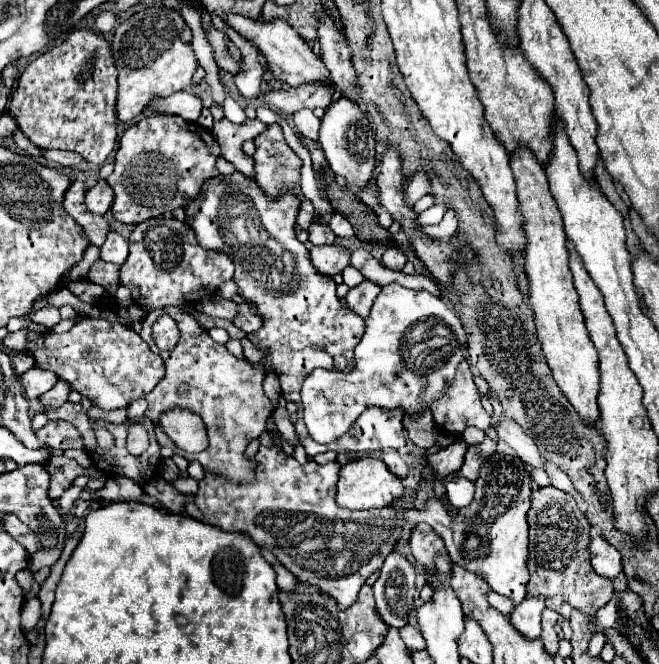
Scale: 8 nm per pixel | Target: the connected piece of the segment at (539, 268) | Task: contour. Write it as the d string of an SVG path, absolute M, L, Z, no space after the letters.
M518 149L510 159L510 167L516 177L516 195L520 201L520 209L524 213L524 233L528 237L528 247L526 247L526 271L530 277L528 301L532 303L538 341L542 345L542 353L546 357L554 381L558 383L564 397L568 397L578 417L586 425L594 427L600 417L596 403L600 389L598 353L592 339L588 337L572 281L572 271L568 267L568 249L566 249L566 233L562 227L562 215L548 189L548 179L544 169L540 169L540 165L536 165L536 159L532 159L530 155L532 153L528 153L526 149Z

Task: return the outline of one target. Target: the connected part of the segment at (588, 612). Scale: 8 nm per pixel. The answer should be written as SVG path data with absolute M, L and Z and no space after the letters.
M548 485L532 491L528 509L528 571L530 581L526 585L528 595L542 595L548 609L560 609L562 603L580 609L588 619L594 619L596 611L604 607L612 597L612 581L596 577L588 565L590 523L578 509L576 501Z

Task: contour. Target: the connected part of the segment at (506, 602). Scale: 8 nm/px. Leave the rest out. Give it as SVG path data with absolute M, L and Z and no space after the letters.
M490 591L488 594L488 602L491 607L500 611L506 617L510 617L515 605L508 599L502 595L498 595L498 593L494 591Z

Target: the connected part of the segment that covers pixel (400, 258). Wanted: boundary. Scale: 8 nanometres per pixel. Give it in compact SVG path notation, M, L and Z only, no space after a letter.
M388 247L382 255L382 263L392 271L400 271L406 265L406 255L398 247Z

